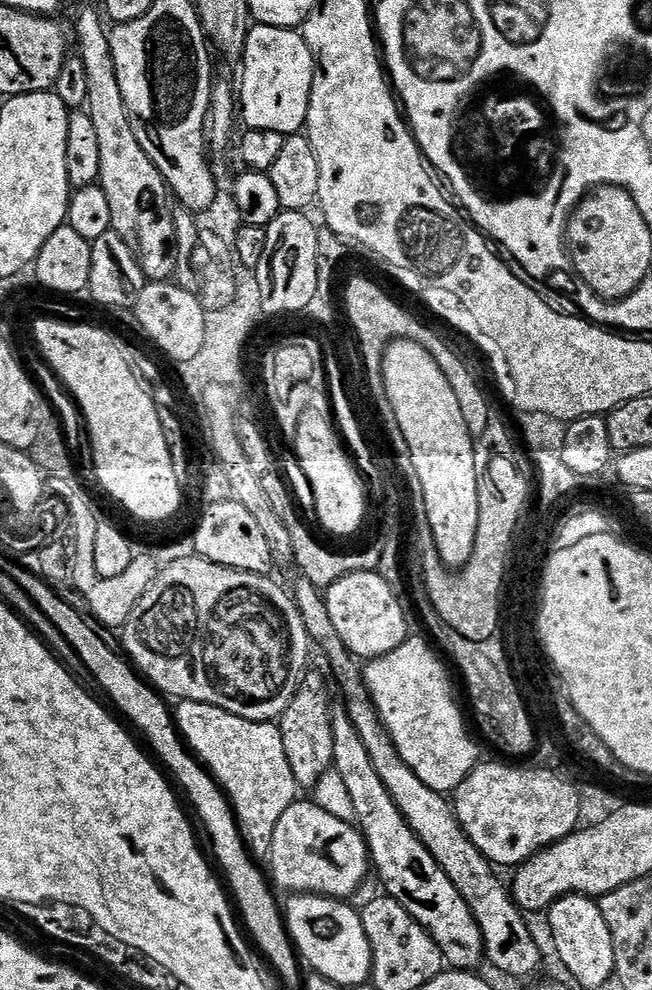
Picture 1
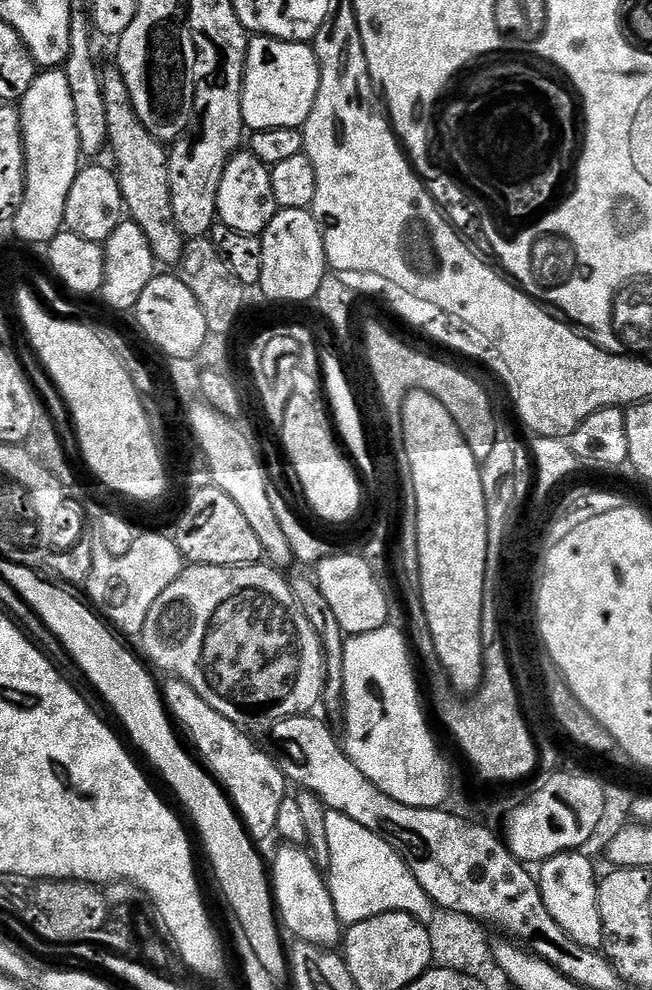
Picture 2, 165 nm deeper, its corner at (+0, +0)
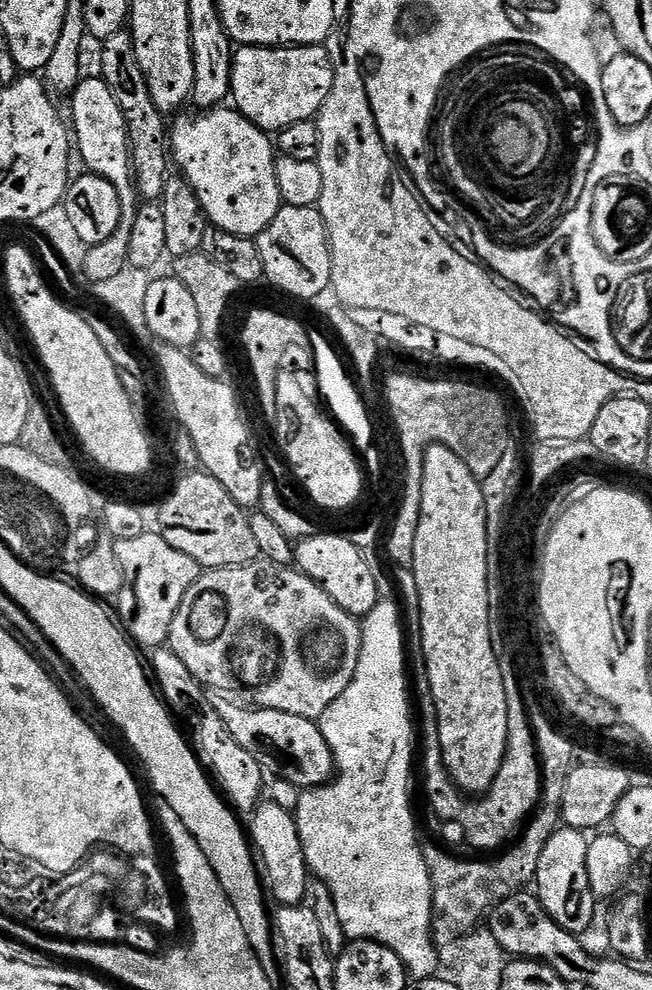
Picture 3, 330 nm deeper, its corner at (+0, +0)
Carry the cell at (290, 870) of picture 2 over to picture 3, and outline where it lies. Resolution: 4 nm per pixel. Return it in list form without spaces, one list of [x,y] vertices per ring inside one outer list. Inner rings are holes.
[[[264,802],[256,809],[251,820],[250,840],[258,853],[258,860],[266,877],[266,888],[271,899],[273,896],[277,900],[275,903],[280,906],[301,903],[305,899],[306,880],[310,873],[308,864],[304,860],[304,847],[298,834],[295,815],[282,810],[282,806]]]

